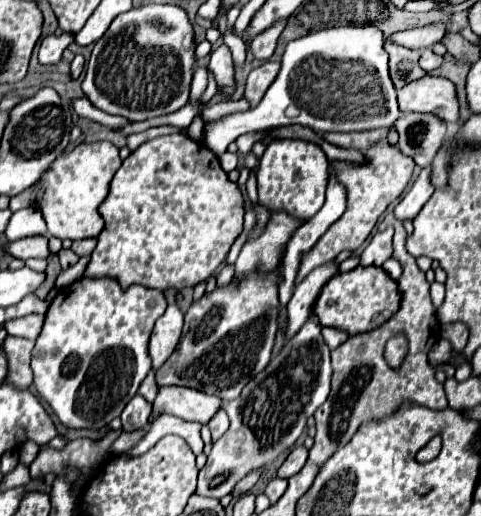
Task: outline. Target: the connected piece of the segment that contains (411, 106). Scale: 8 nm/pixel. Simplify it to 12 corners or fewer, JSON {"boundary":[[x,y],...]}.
{"boundary":[[425,75],[397,91],[403,113],[459,117],[455,85]]}

